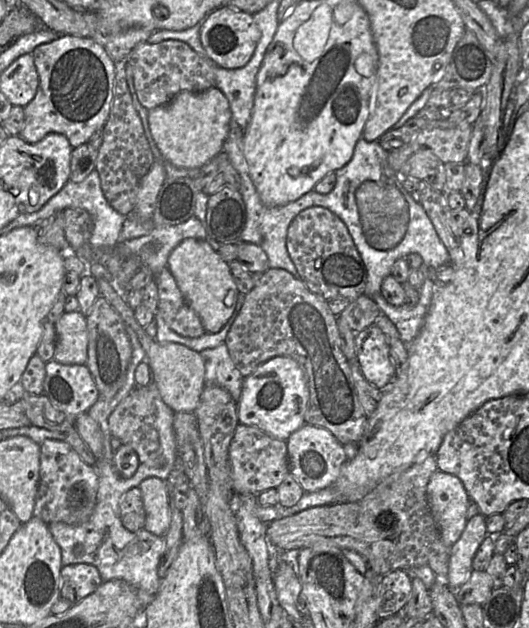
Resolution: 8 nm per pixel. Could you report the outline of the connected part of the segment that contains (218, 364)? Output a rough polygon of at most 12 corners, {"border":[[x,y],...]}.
{"border":[[226,342],[199,353],[205,385],[226,389],[238,403],[246,377]]}

